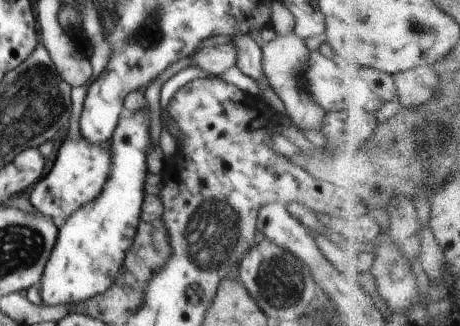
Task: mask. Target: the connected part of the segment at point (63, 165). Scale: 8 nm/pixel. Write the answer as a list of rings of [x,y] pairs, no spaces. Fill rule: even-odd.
[[[81,134],[67,137],[59,148],[52,170],[33,186],[30,200],[43,216],[62,223],[76,210],[93,202],[102,191],[112,167],[112,140],[103,144],[88,143]]]

